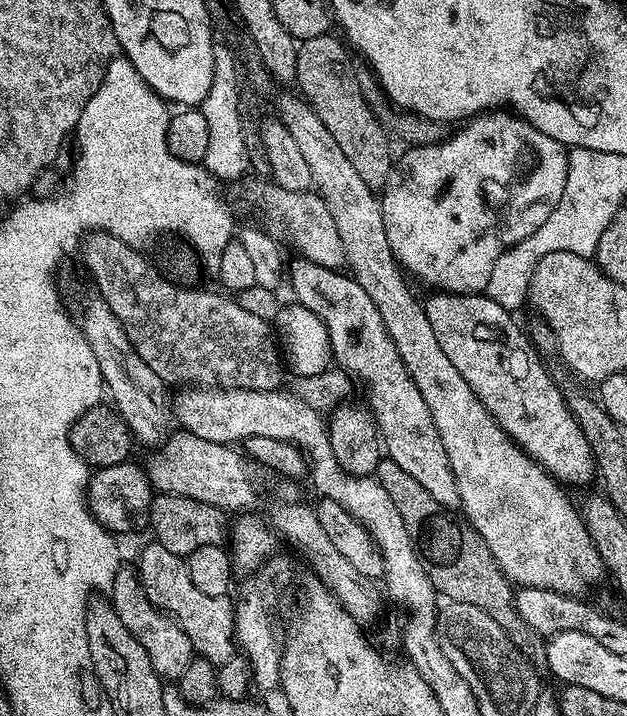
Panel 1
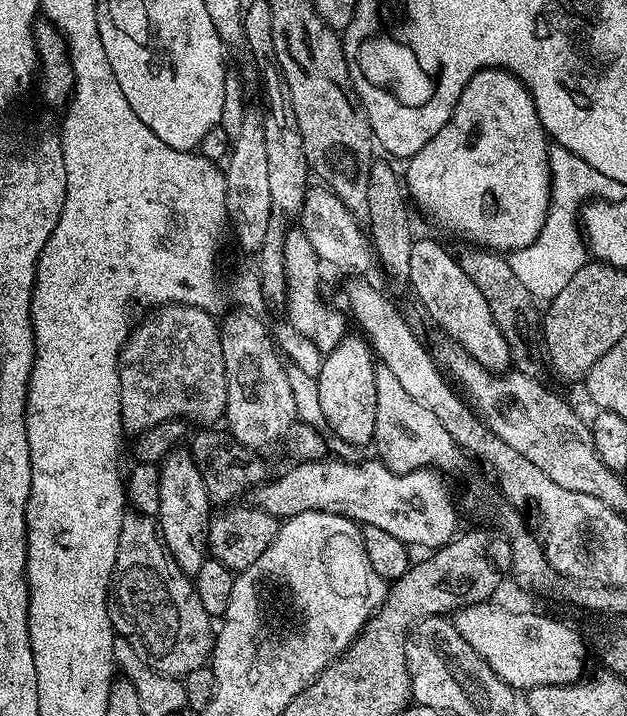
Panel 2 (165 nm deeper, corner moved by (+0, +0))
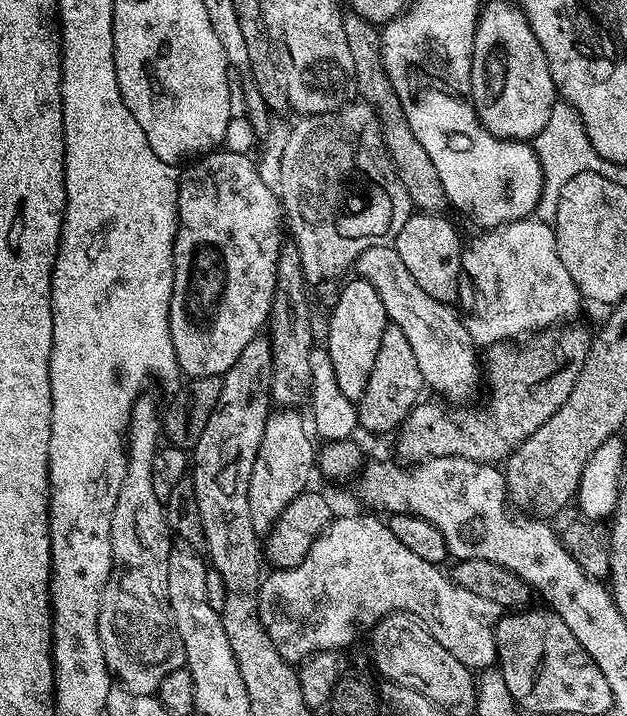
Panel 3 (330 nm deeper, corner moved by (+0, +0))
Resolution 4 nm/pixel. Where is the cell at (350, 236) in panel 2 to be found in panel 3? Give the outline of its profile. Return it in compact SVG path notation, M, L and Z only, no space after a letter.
M395 247L372 248L356 261L354 272L377 291L390 323L406 334L425 385L431 391L433 388L449 396L456 406L475 401L472 399L476 391L482 388L482 364L476 361L477 345L472 343L467 327L448 309L451 307L445 301L430 298L430 294L414 282L402 258L398 258Z

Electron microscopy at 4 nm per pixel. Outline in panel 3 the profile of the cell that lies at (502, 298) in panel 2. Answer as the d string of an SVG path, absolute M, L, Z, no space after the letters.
M348 14L344 18L344 29L350 55L354 57L355 95L374 110L382 130L382 142L386 146L388 157L392 159L392 165L402 186L406 186L406 194L413 209L435 214L443 213L446 208L444 187L438 178L438 170L434 170L434 162L430 162L430 154L426 154L426 150L422 150L422 142L414 138L414 132L410 130L404 118L404 111L390 86L390 78L386 74L380 53L380 32L377 25L363 20L360 16Z

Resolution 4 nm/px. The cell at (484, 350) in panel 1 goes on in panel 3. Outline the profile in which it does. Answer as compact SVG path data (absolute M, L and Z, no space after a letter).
M417 211L398 230L394 247L398 258L410 270L414 282L430 294L430 298L452 302L452 299L460 292L460 280L462 281L462 240L456 233L456 228L447 220L447 215Z

